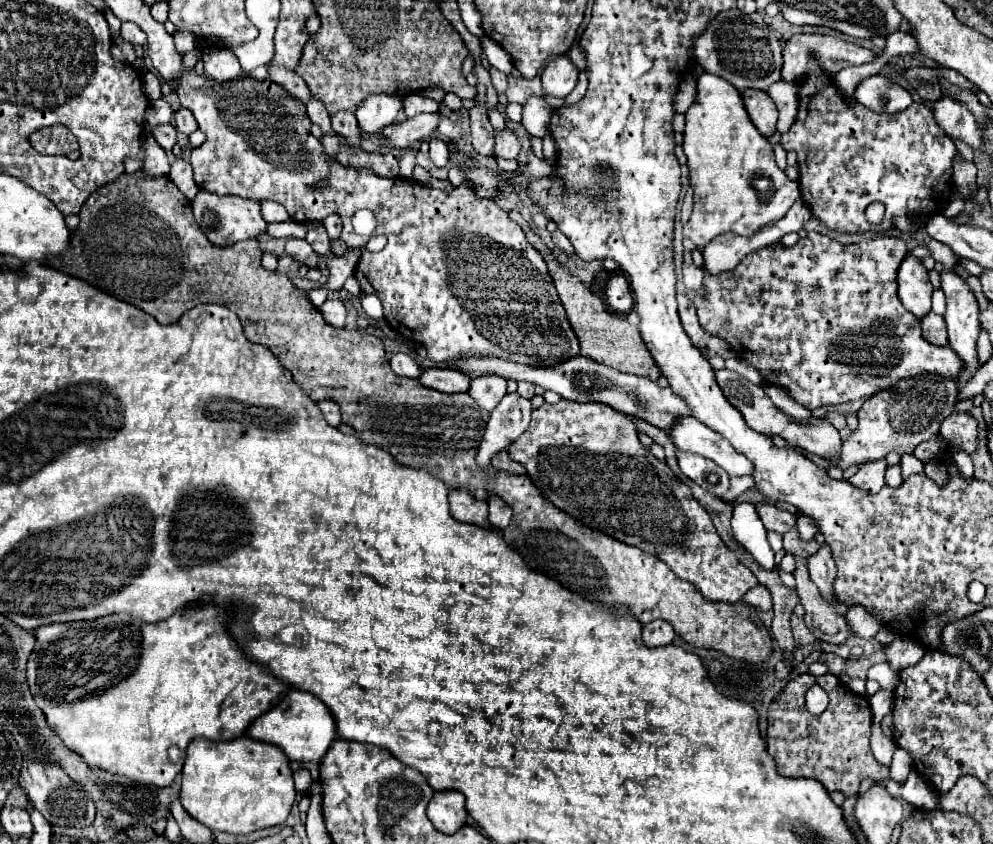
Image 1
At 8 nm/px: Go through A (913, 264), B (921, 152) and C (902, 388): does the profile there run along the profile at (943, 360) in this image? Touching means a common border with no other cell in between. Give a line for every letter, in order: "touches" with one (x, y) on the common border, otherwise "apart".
A: touches (899, 296)
B: touches (883, 232)
C: touches (913, 377)

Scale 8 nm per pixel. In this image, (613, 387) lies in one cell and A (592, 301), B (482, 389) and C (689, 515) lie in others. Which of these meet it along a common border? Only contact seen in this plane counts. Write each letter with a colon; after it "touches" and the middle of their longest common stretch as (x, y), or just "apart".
A: touches (616, 369)
B: touches (490, 374)
C: touches (598, 403)

